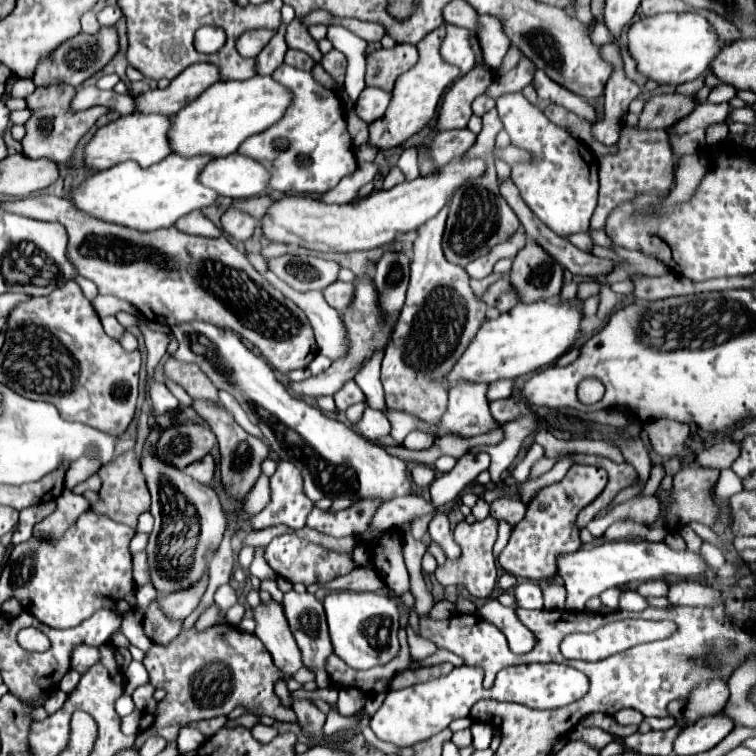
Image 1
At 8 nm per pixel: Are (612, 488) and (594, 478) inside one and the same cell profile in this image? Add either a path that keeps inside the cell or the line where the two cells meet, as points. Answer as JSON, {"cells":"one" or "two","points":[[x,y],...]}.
{"cells":"two","points":[[573,463],[599,466],[606,470],[608,475],[608,483],[604,490],[602,490],[602,493],[578,514],[577,525],[579,529]]}

